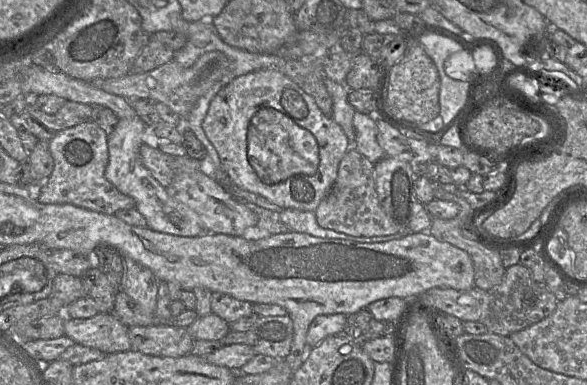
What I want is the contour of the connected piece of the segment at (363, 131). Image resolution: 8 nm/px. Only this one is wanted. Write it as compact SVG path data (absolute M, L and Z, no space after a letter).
M355 111L353 126L355 129L355 150L364 155L374 165L386 155L377 141L377 114L368 115Z

